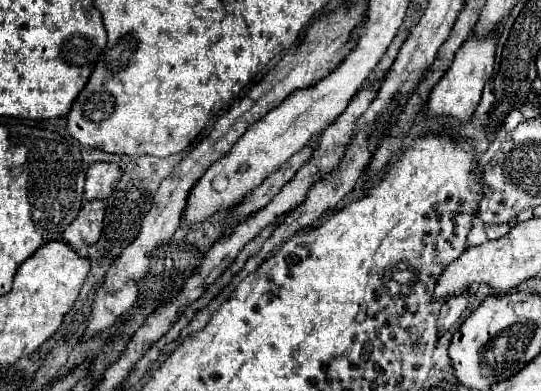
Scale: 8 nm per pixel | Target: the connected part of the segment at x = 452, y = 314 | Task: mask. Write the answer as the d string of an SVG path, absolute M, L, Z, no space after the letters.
M469 292L461 294L461 296L455 296L455 298L451 298L443 304L443 308L439 312L439 318L437 318L437 334L439 336L443 332L447 332L459 320L463 310L467 308L467 298L469 298Z

